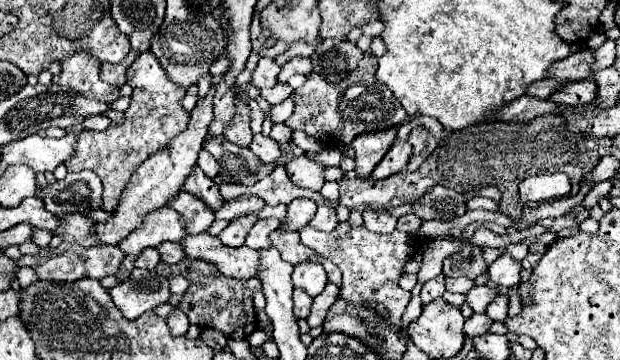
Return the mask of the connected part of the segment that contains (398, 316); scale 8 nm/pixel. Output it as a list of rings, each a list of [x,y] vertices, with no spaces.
[[[342,222],[332,232],[320,232],[310,226],[304,226],[300,230],[300,238],[304,246],[312,248],[322,258],[328,258],[342,270],[344,278],[342,278],[340,298],[354,304],[364,304],[364,302],[384,304],[392,324],[396,326],[402,324],[402,314],[412,294],[398,286],[398,278],[402,274],[402,266],[408,262],[408,254],[412,252],[414,236],[408,236],[406,232],[398,232],[398,230],[394,230],[392,234],[376,234],[366,230],[364,226],[350,228],[346,222]]]

